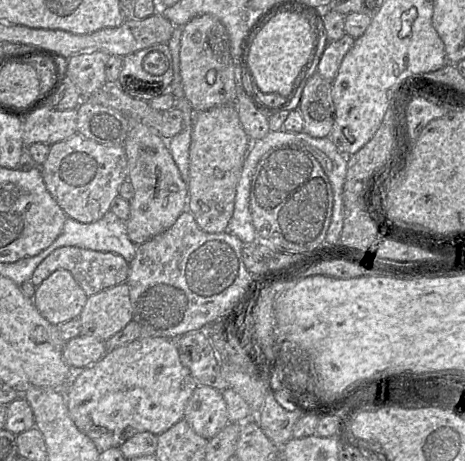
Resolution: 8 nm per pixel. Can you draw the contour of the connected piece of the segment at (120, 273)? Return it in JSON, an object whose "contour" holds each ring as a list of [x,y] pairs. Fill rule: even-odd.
{"contour":[[[62,246],[54,250],[37,266],[30,280],[37,287],[58,269],[68,270],[89,297],[105,289],[125,283],[129,274],[129,263],[121,255],[115,253]]]}

